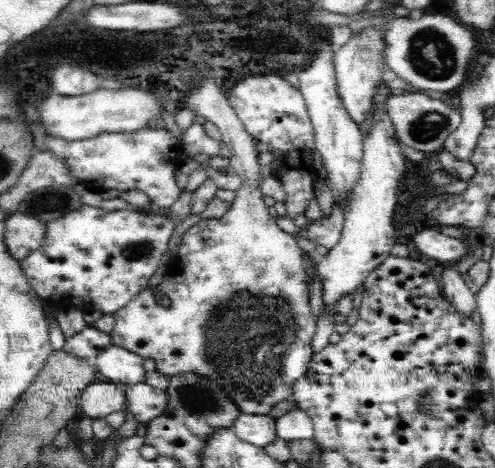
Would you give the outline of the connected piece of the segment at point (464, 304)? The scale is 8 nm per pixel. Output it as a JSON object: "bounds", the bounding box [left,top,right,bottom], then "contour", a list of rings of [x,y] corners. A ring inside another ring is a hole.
{"bounds":[442,267,477,316],"contour":[[[444,267],[442,272],[442,295],[463,316],[471,316],[477,308],[475,293],[466,286],[457,268]]]}

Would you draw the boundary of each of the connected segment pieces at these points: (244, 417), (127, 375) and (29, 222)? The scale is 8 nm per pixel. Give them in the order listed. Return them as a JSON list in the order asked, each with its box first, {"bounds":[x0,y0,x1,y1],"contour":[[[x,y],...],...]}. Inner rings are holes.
[{"bounds":[231,413,277,449],"contour":[[[241,413],[231,429],[239,439],[261,449],[277,437],[275,418],[270,415]]]},{"bounds":[93,346,148,385],"contour":[[[110,346],[98,352],[93,360],[94,367],[100,379],[107,380],[110,383],[121,383],[122,385],[145,383],[145,377],[148,371],[144,369],[142,357],[134,352],[130,352],[122,347]]]},{"bounds":[4,214,46,261],"contour":[[[28,214],[10,215],[5,219],[4,241],[9,254],[18,261],[38,250],[46,234],[45,222]]]}]

